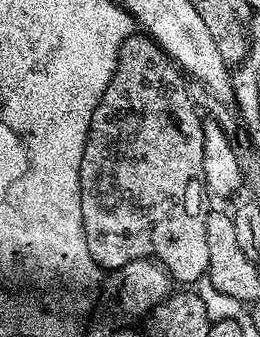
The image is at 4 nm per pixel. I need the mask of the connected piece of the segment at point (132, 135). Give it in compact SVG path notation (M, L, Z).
M133 34L124 39L122 46L120 47L120 53L116 59L116 69L114 74L110 78L110 82L106 86L106 94L100 96L98 106L92 112L92 121L90 122L90 130L88 131L88 137L86 138L86 146L84 147L84 153L82 154L82 166L80 167L80 197L82 198L82 226L84 227L84 235L86 236L86 246L90 246L90 254L94 254L94 262L99 264L101 269L111 270L113 268L121 268L126 266L126 262L134 262L135 260L147 260L149 258L159 260L164 265L164 269L168 271L169 277L173 281L176 280L177 285L180 286L192 286L196 281L203 280L208 274L208 263L210 262L210 250L206 243L206 218L210 211L210 205L207 204L207 200L210 200L210 193L206 186L206 170L203 169L202 164L202 146L204 145L204 120L202 116L196 113L196 108L192 105L192 96L188 93L188 88L184 85L185 77L182 75L176 64L170 59L164 51L160 48L160 45L147 34Z

